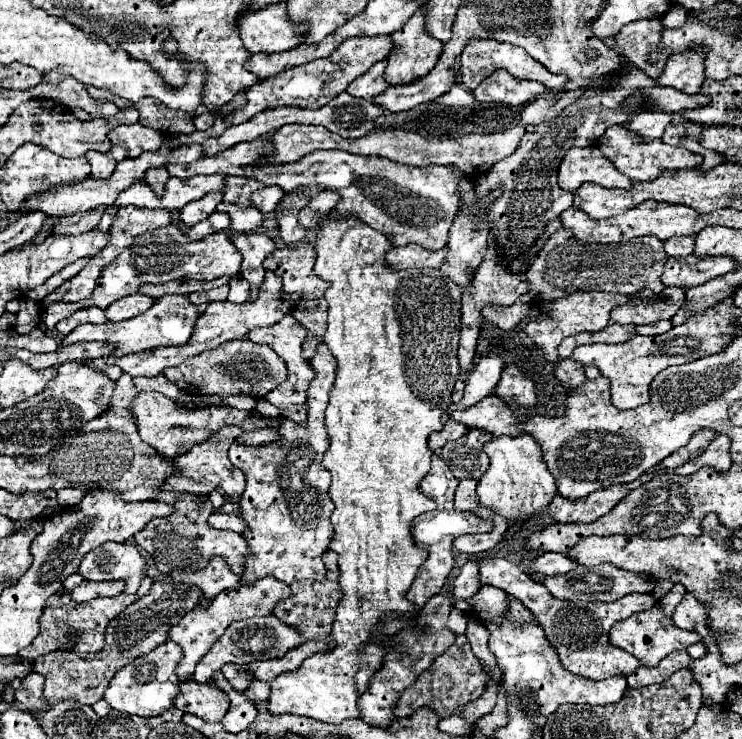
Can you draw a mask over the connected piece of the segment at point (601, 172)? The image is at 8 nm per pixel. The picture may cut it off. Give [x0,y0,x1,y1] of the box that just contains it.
[559,146,633,192]

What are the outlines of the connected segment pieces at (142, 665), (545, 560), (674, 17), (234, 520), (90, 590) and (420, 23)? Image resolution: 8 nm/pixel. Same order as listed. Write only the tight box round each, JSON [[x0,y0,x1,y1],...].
[[105,640,181,716],[529,554,577,576],[661,6,687,28],[209,514,247,534],[69,580,123,602],[385,2,443,86]]

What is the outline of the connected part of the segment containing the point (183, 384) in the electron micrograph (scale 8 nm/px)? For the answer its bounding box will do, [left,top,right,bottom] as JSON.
[163,340,287,398]

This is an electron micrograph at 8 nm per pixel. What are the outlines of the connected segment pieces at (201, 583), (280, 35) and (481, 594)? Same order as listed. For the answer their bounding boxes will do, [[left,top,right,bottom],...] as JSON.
[[171,556,239,606],[237,2,301,52],[467,586,509,622]]

